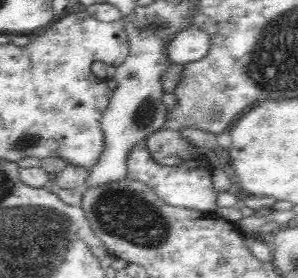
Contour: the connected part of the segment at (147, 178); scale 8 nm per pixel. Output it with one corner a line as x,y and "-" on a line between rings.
140,142
138,145
128,162
128,179
145,184
166,204
174,208
219,212
215,203
219,192
212,186
210,179
212,168
208,164
192,160
192,162
182,162
178,166
164,166
154,160
154,157
146,150
144,143

